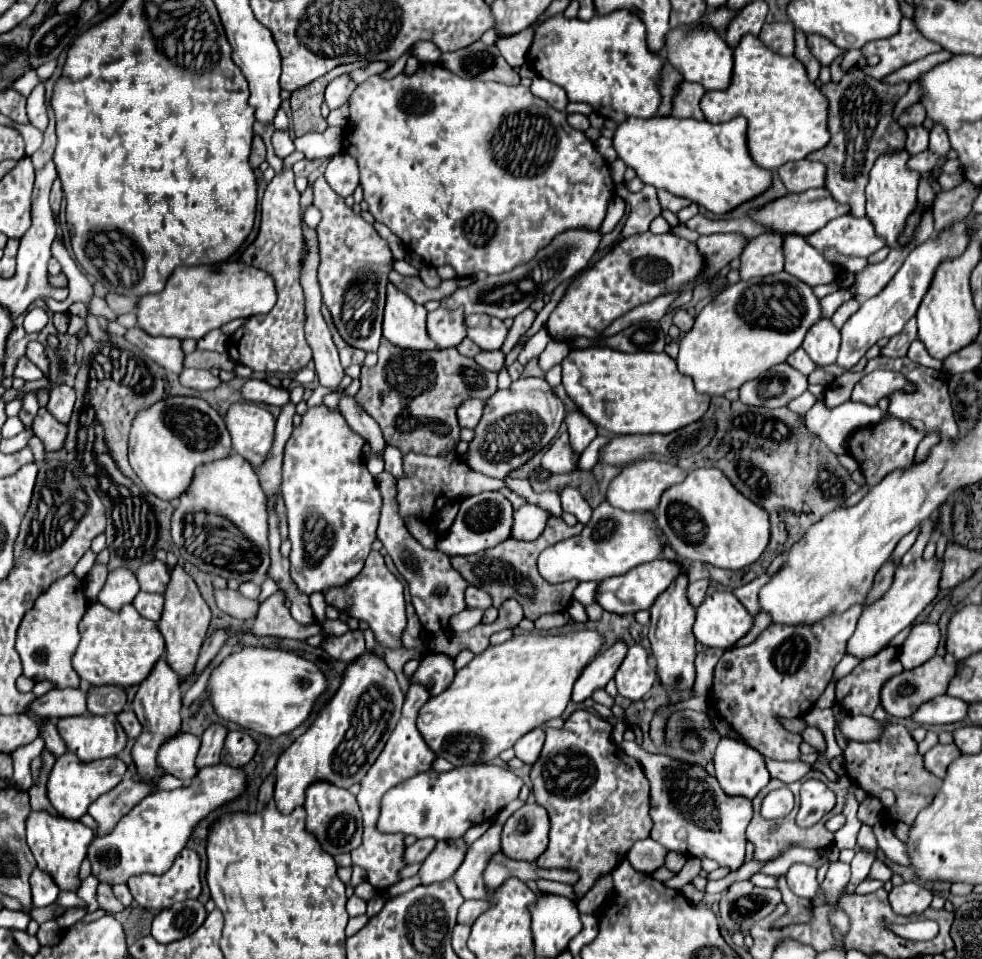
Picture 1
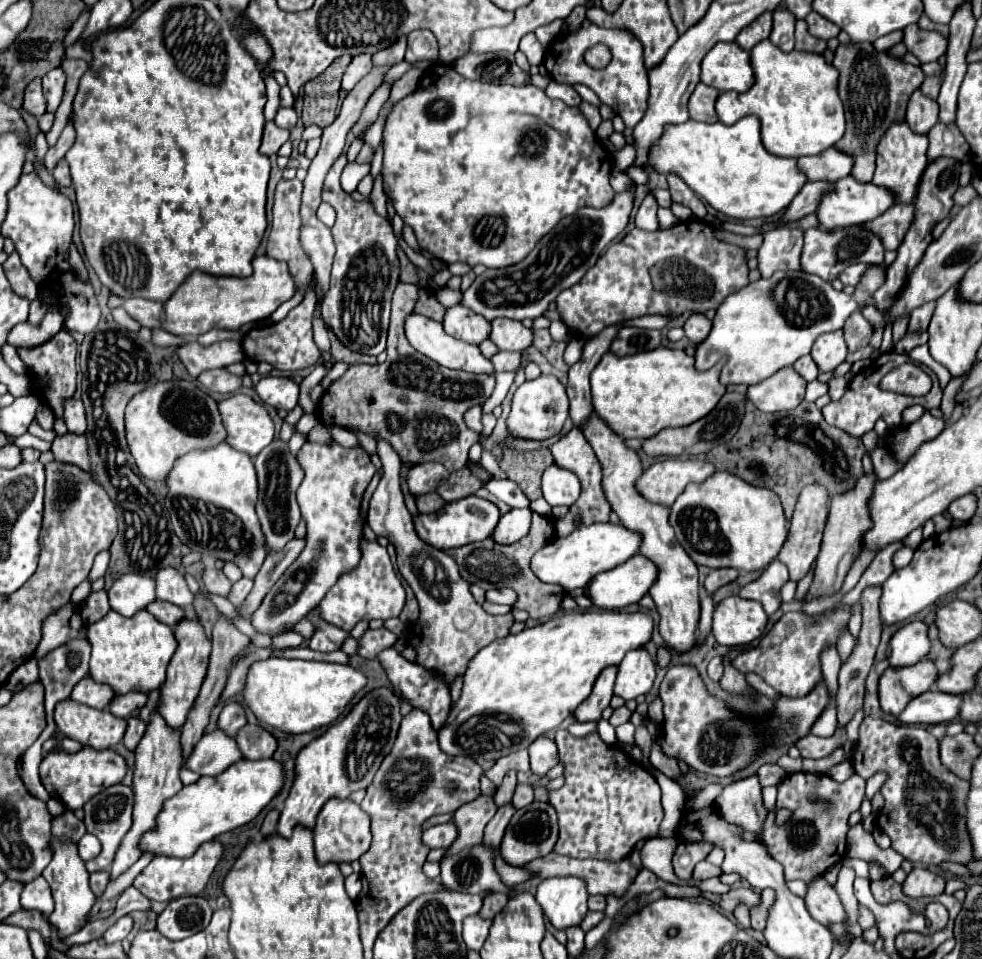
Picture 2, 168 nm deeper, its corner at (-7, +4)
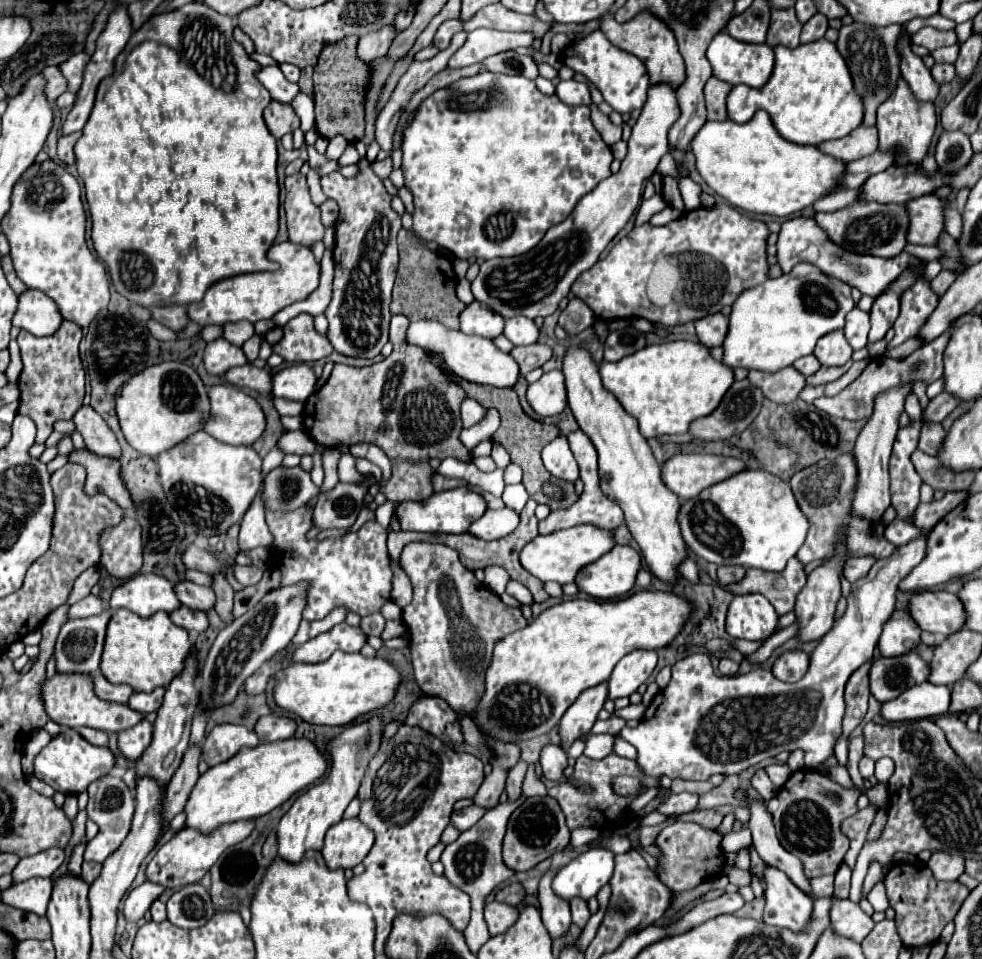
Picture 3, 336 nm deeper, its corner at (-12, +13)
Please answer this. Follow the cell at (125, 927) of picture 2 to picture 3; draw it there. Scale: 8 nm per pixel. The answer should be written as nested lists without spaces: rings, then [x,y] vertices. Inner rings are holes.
[[[145,881],[143,885],[135,887],[129,897],[125,899],[125,907],[123,907],[123,917],[127,921],[139,921],[143,917],[143,913],[151,907],[151,903],[163,893],[165,889],[161,885],[155,885],[155,883],[149,883]]]

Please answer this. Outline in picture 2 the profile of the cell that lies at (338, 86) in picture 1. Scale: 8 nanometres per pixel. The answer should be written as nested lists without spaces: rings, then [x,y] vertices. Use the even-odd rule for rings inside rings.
[[[358,54],[352,58],[352,62],[348,64],[344,78],[342,78],[342,90],[350,92],[350,88],[354,88],[354,84],[366,76],[366,72],[370,72],[372,68],[372,54]]]

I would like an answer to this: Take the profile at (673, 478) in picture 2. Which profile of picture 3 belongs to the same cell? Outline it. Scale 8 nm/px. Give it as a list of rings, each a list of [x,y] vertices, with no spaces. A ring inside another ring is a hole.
[[[677,453],[661,467],[663,483],[679,497],[691,499],[701,489],[719,483],[745,469],[745,463],[735,457],[719,457],[707,453]]]

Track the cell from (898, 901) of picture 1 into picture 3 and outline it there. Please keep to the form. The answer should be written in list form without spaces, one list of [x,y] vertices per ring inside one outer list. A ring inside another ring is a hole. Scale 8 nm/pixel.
[[[935,851],[931,859],[927,861],[927,867],[933,871],[935,879],[941,881],[957,881],[959,875],[963,873],[963,855],[961,853],[951,853],[951,851]]]

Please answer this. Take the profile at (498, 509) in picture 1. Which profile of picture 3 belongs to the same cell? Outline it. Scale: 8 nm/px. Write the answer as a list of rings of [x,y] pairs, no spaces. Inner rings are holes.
[[[457,487],[451,491],[441,491],[423,501],[407,501],[397,505],[399,521],[405,531],[423,531],[423,533],[465,533],[479,515],[487,511],[487,501],[471,491],[469,487]]]

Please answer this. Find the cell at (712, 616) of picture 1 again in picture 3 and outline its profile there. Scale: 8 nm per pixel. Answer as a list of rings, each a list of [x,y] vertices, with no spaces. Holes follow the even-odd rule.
[[[737,595],[727,611],[727,633],[733,639],[759,641],[777,627],[777,613],[763,595]]]

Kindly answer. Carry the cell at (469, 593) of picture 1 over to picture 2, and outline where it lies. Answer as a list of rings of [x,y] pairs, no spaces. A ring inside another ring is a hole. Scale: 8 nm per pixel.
[[[498,588],[498,590],[488,590],[486,592],[486,600],[494,602],[494,604],[508,604],[508,606],[514,606],[518,596],[512,588]]]

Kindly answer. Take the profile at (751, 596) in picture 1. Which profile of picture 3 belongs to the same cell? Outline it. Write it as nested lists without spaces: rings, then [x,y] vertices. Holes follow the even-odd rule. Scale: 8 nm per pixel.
[[[791,559],[785,567],[785,571],[759,571],[759,569],[747,569],[747,575],[731,585],[729,589],[735,595],[745,593],[761,593],[771,601],[777,615],[785,615],[793,609],[797,593],[805,585],[805,571],[803,565],[797,559]]]

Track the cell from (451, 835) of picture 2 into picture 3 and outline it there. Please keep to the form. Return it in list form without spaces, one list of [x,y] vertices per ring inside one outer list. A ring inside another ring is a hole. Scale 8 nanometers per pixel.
[[[469,805],[461,811],[453,811],[451,815],[451,825],[459,831],[465,831],[469,827],[473,827],[481,817],[485,815],[485,809],[483,807],[475,807],[475,805]]]

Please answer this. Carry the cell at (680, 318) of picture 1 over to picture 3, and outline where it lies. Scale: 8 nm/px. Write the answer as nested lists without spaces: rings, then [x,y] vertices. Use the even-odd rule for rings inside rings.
[[[713,313],[695,321],[697,337],[705,347],[719,347],[727,333],[729,319],[723,313]]]

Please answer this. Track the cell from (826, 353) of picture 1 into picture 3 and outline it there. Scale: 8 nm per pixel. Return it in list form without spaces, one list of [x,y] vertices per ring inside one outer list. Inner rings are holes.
[[[831,331],[823,335],[823,339],[817,341],[815,347],[815,357],[819,359],[821,365],[845,365],[851,359],[851,345],[847,343],[843,331]]]

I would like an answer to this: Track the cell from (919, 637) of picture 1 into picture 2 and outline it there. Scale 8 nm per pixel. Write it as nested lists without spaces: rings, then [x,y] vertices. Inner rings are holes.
[[[912,620],[894,632],[888,642],[886,658],[890,666],[912,666],[928,654],[930,646],[928,624]]]

